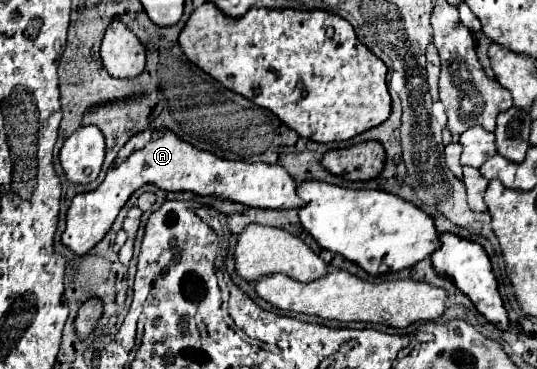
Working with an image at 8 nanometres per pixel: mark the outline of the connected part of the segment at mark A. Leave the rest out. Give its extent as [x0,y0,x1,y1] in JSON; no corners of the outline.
[62,131,302,255]

